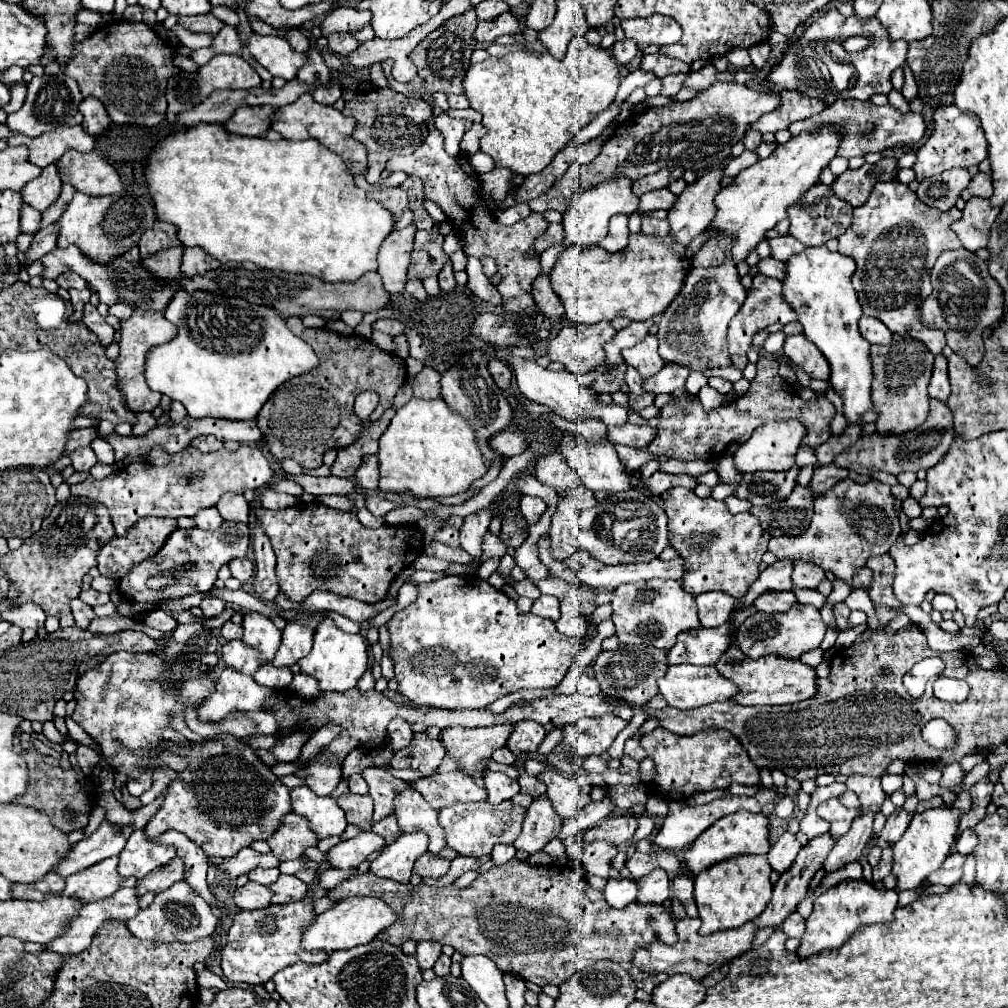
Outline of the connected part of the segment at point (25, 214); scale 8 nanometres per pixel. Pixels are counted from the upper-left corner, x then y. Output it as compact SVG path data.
M31 205L21 207L21 231L23 233L35 233L39 221L41 221L41 213L37 209L33 209Z

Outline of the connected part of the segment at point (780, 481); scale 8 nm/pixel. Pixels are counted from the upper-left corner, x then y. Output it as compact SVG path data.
M791 467L787 471L759 471L759 473L743 473L741 483L733 491L735 497L747 499L753 505L765 507L771 505L773 499L783 499L795 487L795 477L799 467Z

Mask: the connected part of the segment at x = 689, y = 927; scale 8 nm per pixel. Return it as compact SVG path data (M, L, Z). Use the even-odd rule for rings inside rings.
M679 919L677 921L677 943L675 945L665 945L661 941L655 941L647 947L639 947L633 955L633 963L637 967L641 967L645 973L667 973L667 975L679 975L685 973L693 979L703 979L705 975L709 975L711 971L719 969L723 963L747 953L747 949L751 949L751 941L755 937L755 925L751 925L751 921L747 925L741 925L739 929L731 929L729 933L713 933L709 937L701 937L697 933L701 921L699 919Z

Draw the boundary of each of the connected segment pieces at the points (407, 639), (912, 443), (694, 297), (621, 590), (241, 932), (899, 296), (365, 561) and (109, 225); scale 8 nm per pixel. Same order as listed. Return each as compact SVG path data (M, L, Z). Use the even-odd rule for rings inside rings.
M445 575L439 581L433 583L419 583L419 597L417 601L413 601L409 607L397 611L389 621L387 621L387 631L389 631L389 657L393 659L393 667L395 667L395 679L399 681L399 689L397 693L407 697L411 703L415 705L423 705L423 707L443 707L443 709L483 709L487 705L491 705L495 699L509 695L513 691L519 691L523 687L529 689L553 689L561 683L561 679L567 675L569 667L573 665L577 653L581 651L581 643L573 637L567 637L563 633L559 633L555 629L553 621L547 621L543 617L537 617L533 613L519 613L517 603L511 601L503 591L497 591L495 587L491 587L487 581L479 579L477 575L469 575L469 577L451 577Z
M931 399L931 411L923 425L919 425L917 429L907 431L903 435L887 433L887 435L879 437L879 433L873 433L873 435L861 437L851 447L847 447L841 455L835 457L835 465L847 467L847 469L855 469L855 465L857 467L873 465L875 471L885 471L885 473L893 473L893 475L899 475L903 471L917 473L919 469L929 469L929 467L937 465L943 459L943 453L947 453L953 439L955 439L955 431L951 425L951 409L945 403Z
M711 241L695 255L687 281L679 295L665 309L659 319L659 355L667 363L689 367L691 371L705 371L713 367L729 367L727 353L727 327L745 301L745 289L737 275L731 257L727 257L727 245L723 241Z
M649 579L637 583L625 583L615 589L613 605L613 623L615 635L621 643L635 645L651 645L663 651L669 651L675 645L675 639L681 631L691 631L701 627L695 607L695 597L685 593L681 581L667 579Z
M305 897L287 905L269 905L263 911L239 911L233 917L233 925L227 935L227 945L221 949L221 969L225 979L231 983L249 983L259 985L269 981L279 969L305 961L311 965L323 963L329 955L323 951L303 951L299 945L299 937L303 925L315 919L313 899Z
M879 181L865 205L853 209L849 229L839 235L839 253L857 261L853 287L863 305L863 315L877 317L893 333L919 339L933 355L945 347L941 329L927 329L919 321L917 303L931 293L929 273L937 257L947 249L959 249L961 241L951 231L947 215L919 201L909 185L899 181Z
M297 503L287 509L271 511L257 509L257 519L261 521L265 533L277 555L277 579L281 591L291 601L305 601L313 591L331 591L343 597L353 597L363 603L379 603L389 597L389 587L393 579L409 567L423 553L423 533L417 525L383 525L379 529L367 529L359 523L357 515L351 511L335 511L323 503Z
M75 193L67 209L57 221L59 235L57 235L57 247L69 247L77 245L79 251L89 257L95 263L107 265L115 257L127 253L131 247L135 247L149 227L155 223L155 209L145 197L137 197L127 201L127 197L111 195L111 197L87 197L83 193Z

